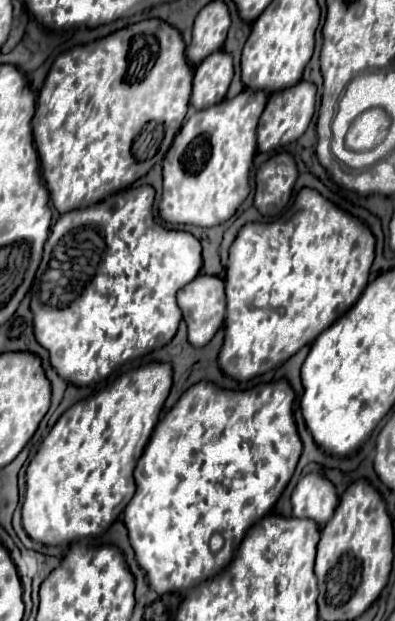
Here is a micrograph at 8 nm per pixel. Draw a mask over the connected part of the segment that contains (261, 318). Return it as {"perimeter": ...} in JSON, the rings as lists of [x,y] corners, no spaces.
{"perimeter":[[[302,189],[286,215],[274,223],[248,223],[230,247],[226,267],[226,339],[218,363],[236,381],[250,381],[276,369],[342,317],[362,295],[374,261],[376,239],[356,217],[344,213],[314,189]]]}

